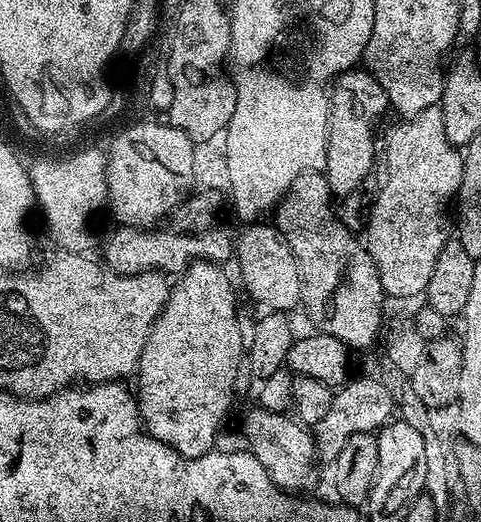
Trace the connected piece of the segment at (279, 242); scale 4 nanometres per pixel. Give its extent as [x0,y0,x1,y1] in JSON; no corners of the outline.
[234,225,303,312]

